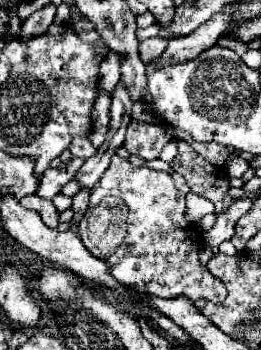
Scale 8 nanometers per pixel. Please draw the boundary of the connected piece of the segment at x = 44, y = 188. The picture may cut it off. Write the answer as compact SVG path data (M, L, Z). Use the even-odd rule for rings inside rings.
M71 159L69 163L61 163L61 167L57 169L47 169L39 177L39 187L35 195L43 199L53 199L61 191L61 187L73 179L73 175L81 165L83 165L83 159Z

